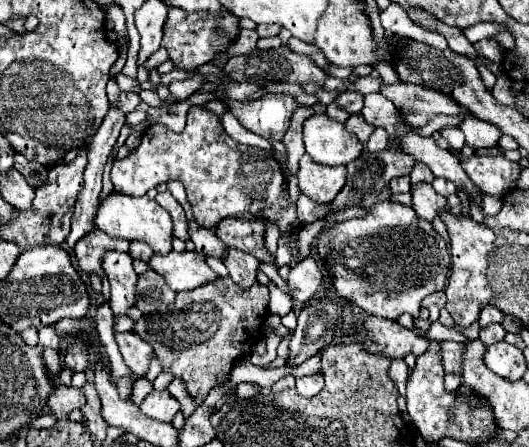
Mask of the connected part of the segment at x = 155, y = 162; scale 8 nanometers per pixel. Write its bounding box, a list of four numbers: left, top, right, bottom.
[112,106,302,260]

